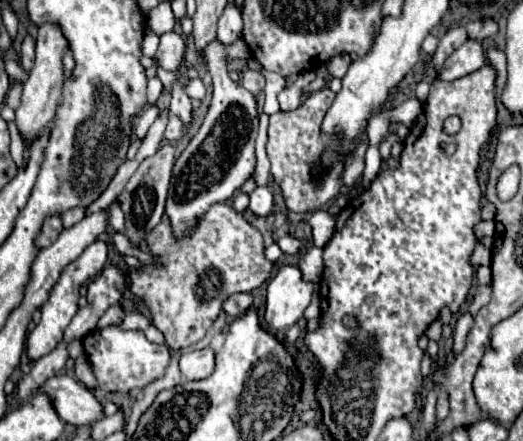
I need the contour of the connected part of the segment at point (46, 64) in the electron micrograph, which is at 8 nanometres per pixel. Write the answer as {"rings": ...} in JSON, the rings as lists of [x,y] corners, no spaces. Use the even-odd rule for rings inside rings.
{"rings":[[[42,23],[36,35],[36,63],[24,83],[22,103],[16,109],[16,125],[26,139],[36,139],[38,135],[42,135],[48,129],[50,121],[54,119],[54,111],[60,103],[60,93],[64,83],[62,57],[66,51],[68,51],[68,41],[62,35],[62,29],[56,23]]]}

